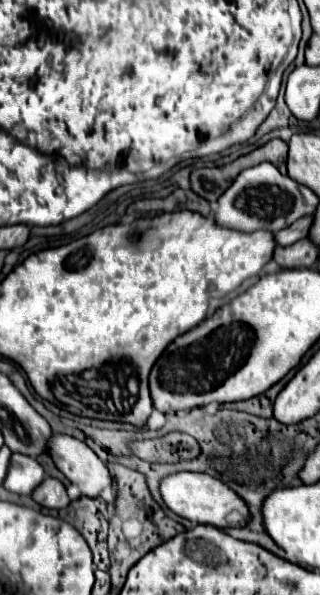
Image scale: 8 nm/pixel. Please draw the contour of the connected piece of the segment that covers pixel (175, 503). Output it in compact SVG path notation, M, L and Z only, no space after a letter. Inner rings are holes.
M184 471L184 473L166 475L160 481L160 495L162 495L162 501L166 503L166 507L170 511L174 511L176 515L180 515L180 517L184 517L188 521L214 525L218 529L230 525L228 515L232 515L232 513L238 513L242 517L242 521L248 515L244 501L228 485L224 485L222 481L218 481L218 479L210 477L210 475L204 475L204 473Z

